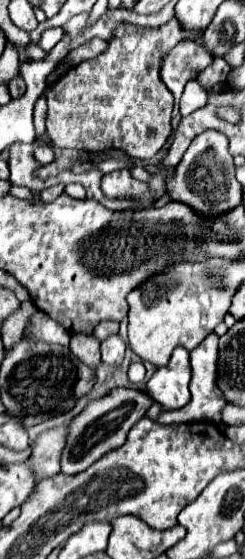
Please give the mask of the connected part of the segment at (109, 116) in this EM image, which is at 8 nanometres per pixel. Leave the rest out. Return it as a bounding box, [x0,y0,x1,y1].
[37,18,203,160]

